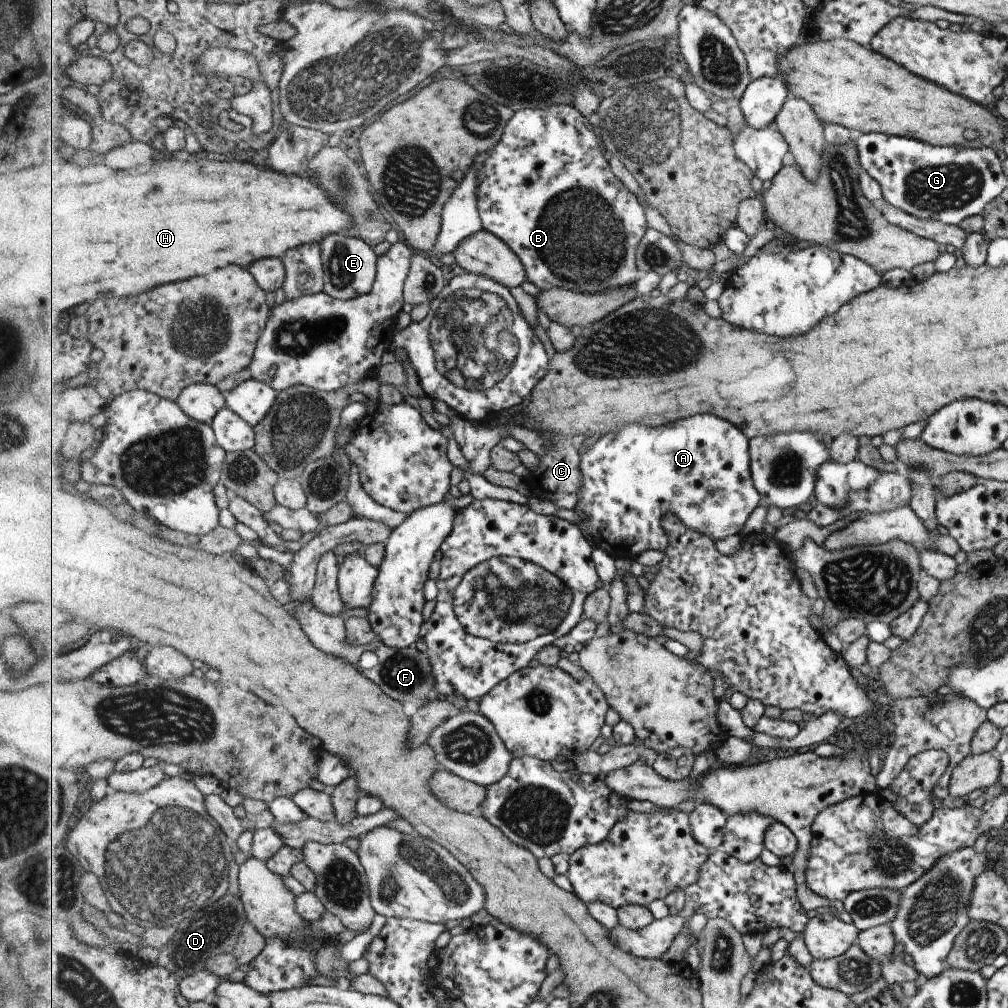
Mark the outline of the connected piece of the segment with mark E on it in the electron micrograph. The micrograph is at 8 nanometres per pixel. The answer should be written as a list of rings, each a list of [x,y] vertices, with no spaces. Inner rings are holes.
[[[344,232],[329,235],[320,245],[324,264],[323,279],[326,282],[323,292],[336,299],[347,300],[369,294],[373,290],[380,260],[373,245],[362,238],[347,236]]]

